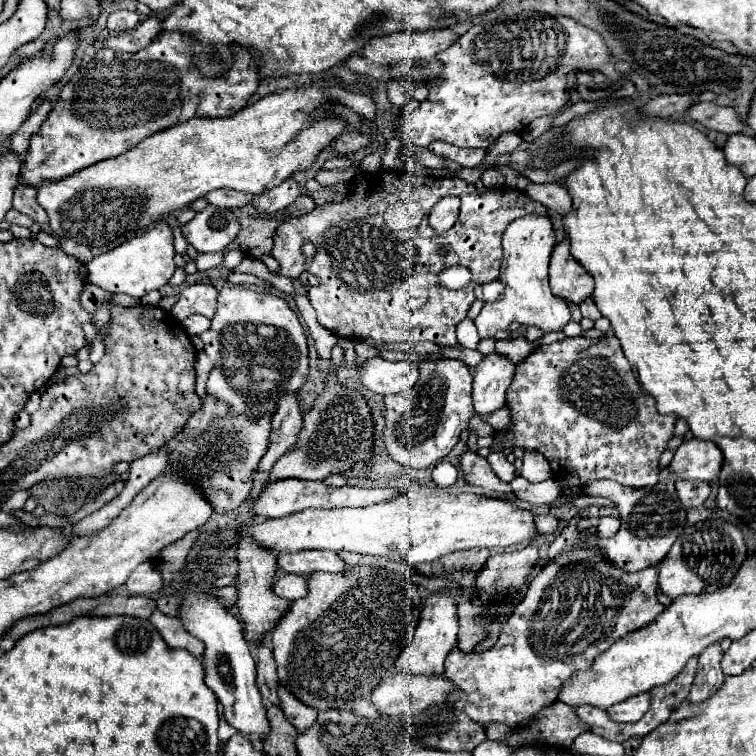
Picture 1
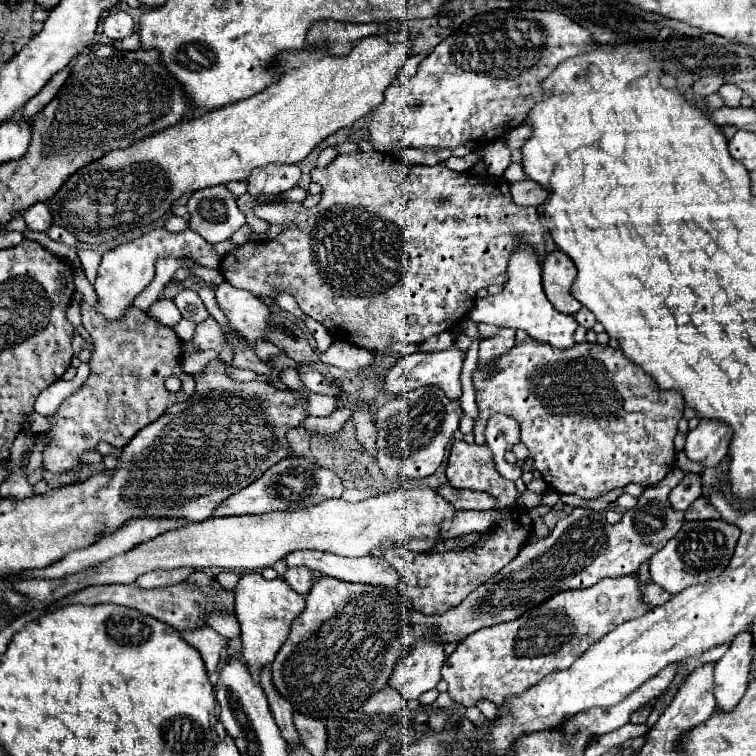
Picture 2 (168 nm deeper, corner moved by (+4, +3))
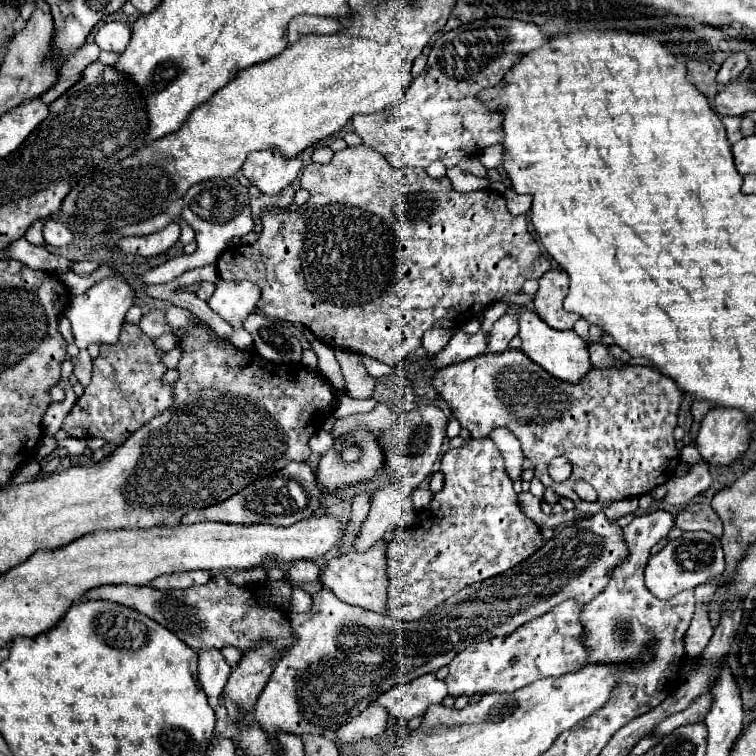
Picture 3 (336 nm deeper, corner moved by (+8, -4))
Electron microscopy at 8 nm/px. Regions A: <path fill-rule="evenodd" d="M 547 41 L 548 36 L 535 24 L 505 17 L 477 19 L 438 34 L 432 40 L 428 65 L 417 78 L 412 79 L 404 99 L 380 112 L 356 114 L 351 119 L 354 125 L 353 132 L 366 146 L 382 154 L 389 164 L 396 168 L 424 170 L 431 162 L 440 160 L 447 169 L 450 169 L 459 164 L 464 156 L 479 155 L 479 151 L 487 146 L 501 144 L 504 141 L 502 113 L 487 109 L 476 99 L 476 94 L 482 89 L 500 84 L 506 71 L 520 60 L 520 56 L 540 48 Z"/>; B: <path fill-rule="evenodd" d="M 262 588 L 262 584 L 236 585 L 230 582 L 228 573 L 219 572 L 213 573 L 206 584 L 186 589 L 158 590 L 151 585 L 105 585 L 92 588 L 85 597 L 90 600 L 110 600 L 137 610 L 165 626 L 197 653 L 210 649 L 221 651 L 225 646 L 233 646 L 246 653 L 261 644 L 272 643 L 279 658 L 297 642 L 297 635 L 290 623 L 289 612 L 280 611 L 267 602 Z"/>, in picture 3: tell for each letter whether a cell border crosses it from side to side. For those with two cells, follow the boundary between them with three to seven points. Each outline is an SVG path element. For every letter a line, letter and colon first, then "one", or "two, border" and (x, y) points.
A: one
B: one

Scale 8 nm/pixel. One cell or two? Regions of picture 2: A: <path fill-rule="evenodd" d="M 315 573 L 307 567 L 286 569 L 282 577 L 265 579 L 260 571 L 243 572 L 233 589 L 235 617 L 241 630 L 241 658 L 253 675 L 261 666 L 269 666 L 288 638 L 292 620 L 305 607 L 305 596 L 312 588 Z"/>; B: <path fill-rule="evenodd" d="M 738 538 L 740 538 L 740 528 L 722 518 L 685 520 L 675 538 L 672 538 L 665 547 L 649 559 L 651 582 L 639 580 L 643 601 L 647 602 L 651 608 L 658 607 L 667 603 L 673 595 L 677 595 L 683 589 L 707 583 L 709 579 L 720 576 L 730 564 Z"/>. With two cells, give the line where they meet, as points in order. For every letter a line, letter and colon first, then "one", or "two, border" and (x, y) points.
A: two, border (282, 577), (291, 588), (304, 596)
B: two, border (651, 582), (655, 582), (672, 596)

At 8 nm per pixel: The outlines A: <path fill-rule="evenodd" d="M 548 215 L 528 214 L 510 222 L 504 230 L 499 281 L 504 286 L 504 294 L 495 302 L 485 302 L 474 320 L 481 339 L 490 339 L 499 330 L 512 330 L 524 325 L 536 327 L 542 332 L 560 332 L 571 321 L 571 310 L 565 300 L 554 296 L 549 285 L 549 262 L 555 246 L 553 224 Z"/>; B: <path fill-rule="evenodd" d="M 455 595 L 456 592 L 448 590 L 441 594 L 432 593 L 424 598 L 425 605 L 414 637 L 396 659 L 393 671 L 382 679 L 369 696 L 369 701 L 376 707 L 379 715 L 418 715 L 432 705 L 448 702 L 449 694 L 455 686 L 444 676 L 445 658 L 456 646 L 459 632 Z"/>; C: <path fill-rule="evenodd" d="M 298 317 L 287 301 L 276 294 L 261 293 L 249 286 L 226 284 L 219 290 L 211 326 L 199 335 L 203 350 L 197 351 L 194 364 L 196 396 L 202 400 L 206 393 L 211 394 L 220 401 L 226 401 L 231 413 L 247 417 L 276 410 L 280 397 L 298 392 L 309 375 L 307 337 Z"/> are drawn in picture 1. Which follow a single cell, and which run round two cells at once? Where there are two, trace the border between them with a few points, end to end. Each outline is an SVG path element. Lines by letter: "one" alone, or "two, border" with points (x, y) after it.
A: one
B: two, border (393, 671), (408, 675), (443, 675)
C: two, border (203, 349), (212, 364), (207, 376), (207, 392)

